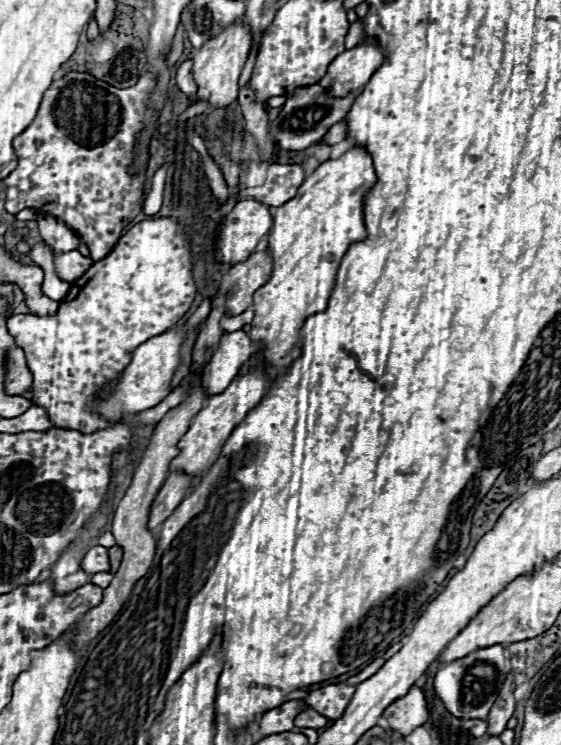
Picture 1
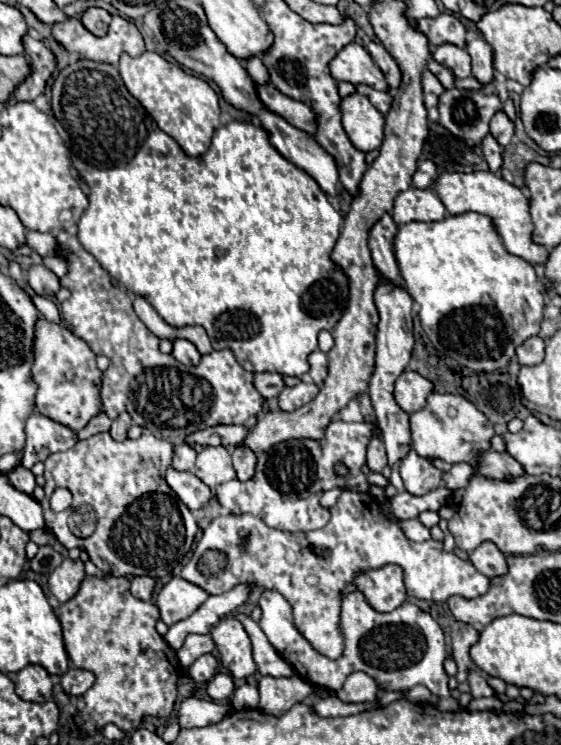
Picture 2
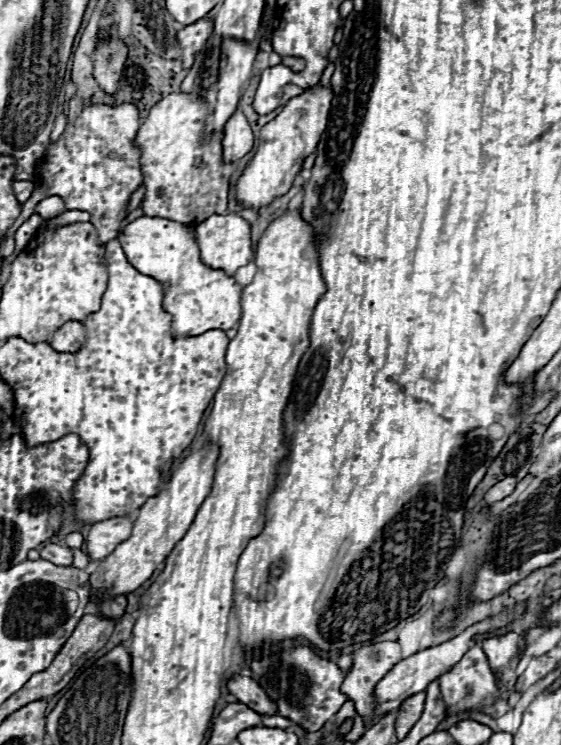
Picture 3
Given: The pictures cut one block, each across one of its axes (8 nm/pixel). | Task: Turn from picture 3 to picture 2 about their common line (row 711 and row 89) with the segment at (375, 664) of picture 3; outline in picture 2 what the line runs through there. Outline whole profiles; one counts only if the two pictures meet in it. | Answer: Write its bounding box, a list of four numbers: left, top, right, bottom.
[356,86,392,114]

